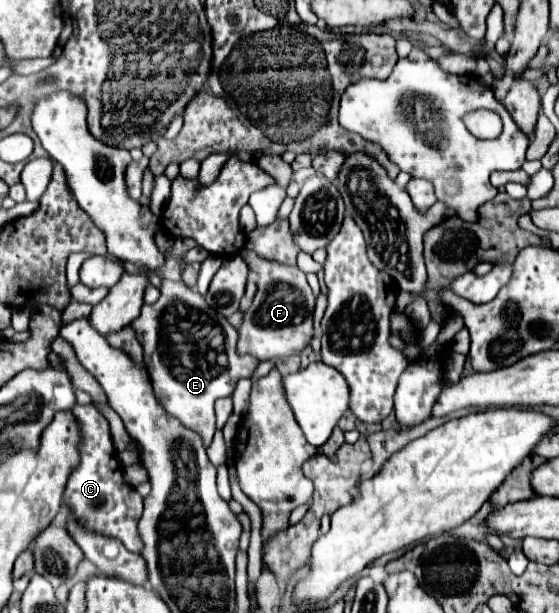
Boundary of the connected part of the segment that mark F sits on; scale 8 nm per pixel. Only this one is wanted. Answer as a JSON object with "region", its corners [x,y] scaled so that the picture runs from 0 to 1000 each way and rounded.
{"region":[[[435,405],[431,418],[442,427],[445,440],[460,447],[460,480],[435,512],[424,577],[445,577],[460,587],[496,587],[524,574],[538,574],[560,551],[556,515],[564,502],[564,486],[546,457],[546,447],[531,434],[510,434],[463,421],[463,414],[445,405]]]}

